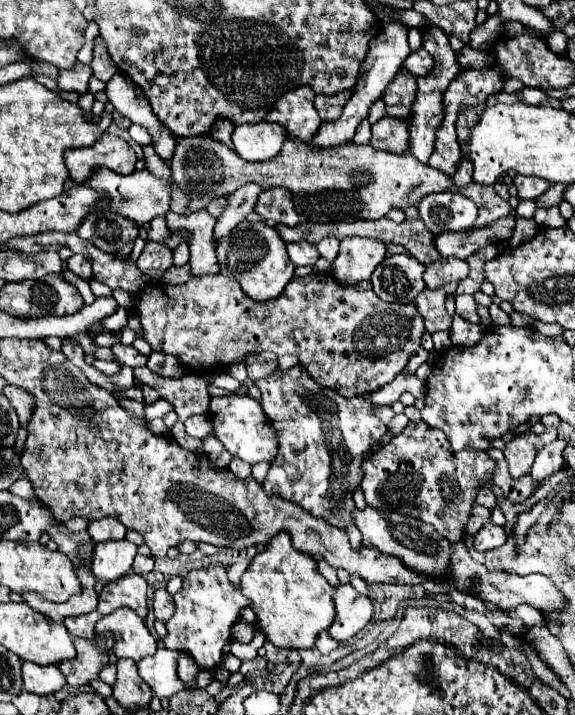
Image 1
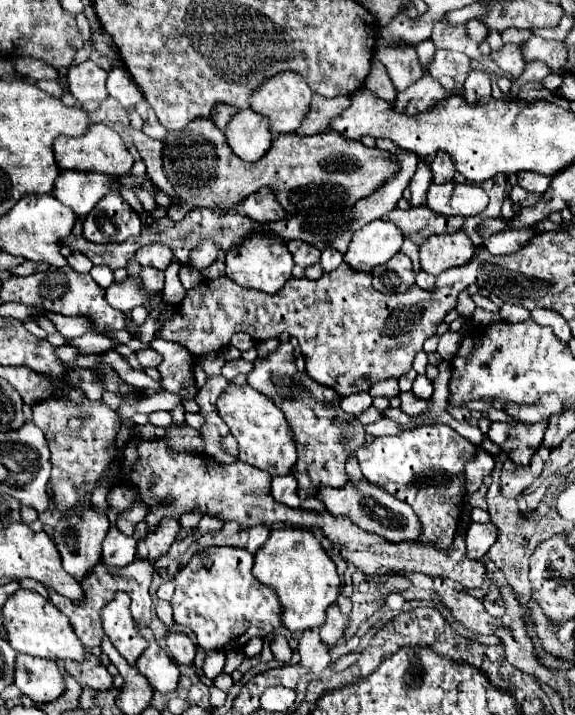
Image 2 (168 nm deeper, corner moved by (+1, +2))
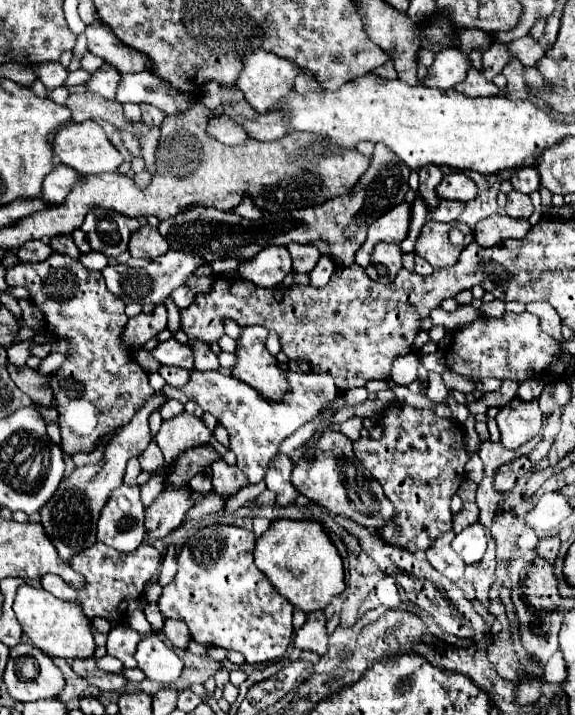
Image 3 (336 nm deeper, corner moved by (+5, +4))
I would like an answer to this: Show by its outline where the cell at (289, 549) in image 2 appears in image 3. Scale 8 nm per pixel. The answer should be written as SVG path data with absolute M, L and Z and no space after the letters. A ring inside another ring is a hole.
M273 521L271 527L257 539L253 557L257 569L269 577L273 587L303 613L325 609L331 599L345 589L341 557L317 521Z

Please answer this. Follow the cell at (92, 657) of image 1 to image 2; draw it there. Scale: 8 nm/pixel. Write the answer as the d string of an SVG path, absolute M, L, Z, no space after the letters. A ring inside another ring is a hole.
M87 653L85 661L67 661L65 663L71 677L75 677L83 687L91 687L95 691L109 691L113 689L113 677L105 669L105 665L93 655Z

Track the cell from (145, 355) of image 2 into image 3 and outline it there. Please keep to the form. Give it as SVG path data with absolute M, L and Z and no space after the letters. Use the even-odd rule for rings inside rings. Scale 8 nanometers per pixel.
M175 337L163 341L159 347L151 351L151 355L161 363L161 365L175 365L183 369L193 367L193 351L189 345L181 345Z

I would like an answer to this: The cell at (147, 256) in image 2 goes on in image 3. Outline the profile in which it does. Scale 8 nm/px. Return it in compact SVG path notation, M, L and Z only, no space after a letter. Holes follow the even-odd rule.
M145 225L145 227L141 227L137 233L131 235L129 253L131 253L133 257L151 259L151 257L161 257L161 255L167 253L167 251L169 251L169 245L167 245L165 237L157 231L157 227Z

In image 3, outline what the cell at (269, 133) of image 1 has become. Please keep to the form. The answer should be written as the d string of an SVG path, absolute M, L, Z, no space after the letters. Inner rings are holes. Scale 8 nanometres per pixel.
M229 115L213 117L207 125L207 131L211 137L225 145L245 145L249 141L249 133Z

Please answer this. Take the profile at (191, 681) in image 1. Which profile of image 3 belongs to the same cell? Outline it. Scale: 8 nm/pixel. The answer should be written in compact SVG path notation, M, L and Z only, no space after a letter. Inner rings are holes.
M165 619L163 625L163 635L167 637L167 641L177 647L177 649L187 649L191 637L189 637L189 629L183 621L173 621L173 619Z

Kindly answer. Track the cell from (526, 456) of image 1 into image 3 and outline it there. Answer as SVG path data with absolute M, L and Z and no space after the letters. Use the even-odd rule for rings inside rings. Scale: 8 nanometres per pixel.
M513 399L499 409L495 421L501 431L501 443L507 449L519 449L541 433L543 413L539 411L537 401L521 403Z

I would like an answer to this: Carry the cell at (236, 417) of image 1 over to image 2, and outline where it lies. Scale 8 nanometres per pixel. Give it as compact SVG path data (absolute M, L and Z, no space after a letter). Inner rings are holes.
M229 383L223 393L217 399L217 413L221 419L229 425L231 435L239 443L239 459L243 463L249 463L251 467L257 467L271 477L275 475L287 475L291 473L291 467L297 459L297 449L293 443L293 431L281 413L277 405L263 393L255 391L249 385L233 385Z

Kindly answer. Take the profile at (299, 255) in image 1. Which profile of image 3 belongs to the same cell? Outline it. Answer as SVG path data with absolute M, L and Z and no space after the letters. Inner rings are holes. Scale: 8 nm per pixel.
M289 243L287 245L291 259L293 259L293 271L295 273L311 273L317 265L319 251L315 245L301 245L301 243Z

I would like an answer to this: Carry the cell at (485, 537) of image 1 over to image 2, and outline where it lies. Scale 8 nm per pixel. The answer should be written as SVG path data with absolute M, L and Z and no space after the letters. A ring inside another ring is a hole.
M471 523L465 533L469 559L481 559L497 539L497 527L493 523Z

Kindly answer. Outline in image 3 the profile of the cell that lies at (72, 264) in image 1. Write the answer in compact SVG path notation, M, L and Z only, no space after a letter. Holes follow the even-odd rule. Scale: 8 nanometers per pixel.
M55 235L51 241L49 241L53 253L59 253L59 255L67 255L71 259L79 259L81 257L81 251L75 247L73 243L73 237L71 235Z

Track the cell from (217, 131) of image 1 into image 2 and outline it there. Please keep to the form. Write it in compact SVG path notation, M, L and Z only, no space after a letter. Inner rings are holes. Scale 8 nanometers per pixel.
M217 103L217 105L213 107L213 111L211 111L211 119L215 121L215 125L217 125L219 129L223 129L223 127L229 123L229 119L231 119L237 111L239 111L239 109L237 109L237 107L233 107L233 105Z

